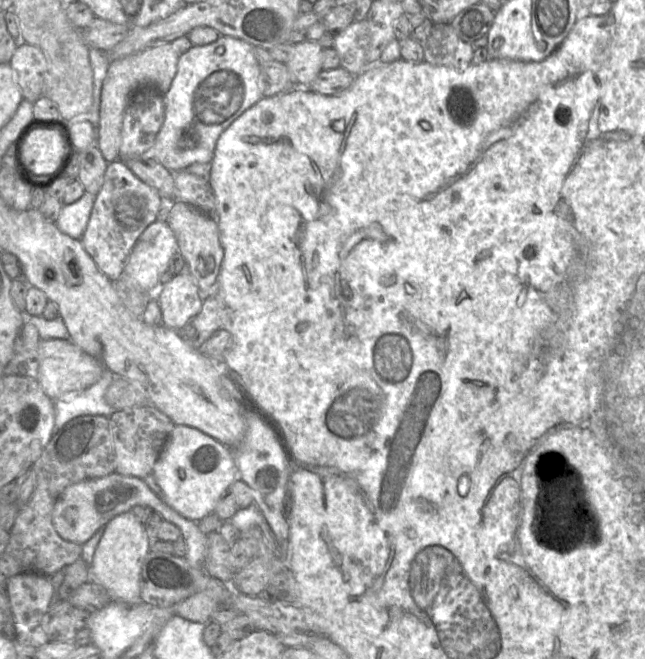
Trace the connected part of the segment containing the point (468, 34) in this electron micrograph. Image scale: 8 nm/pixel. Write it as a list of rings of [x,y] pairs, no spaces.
[[[479,2],[458,13],[450,24],[463,41],[472,43],[488,33],[494,17],[495,12]]]

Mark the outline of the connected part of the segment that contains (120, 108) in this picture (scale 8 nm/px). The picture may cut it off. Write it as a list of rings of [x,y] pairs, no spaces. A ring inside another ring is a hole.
[[[171,42],[157,45],[132,55],[111,60],[101,89],[101,103],[96,127],[96,145],[105,160],[110,163],[119,159],[121,129],[124,112],[133,94],[142,87],[154,87],[165,94],[176,75],[179,54]]]

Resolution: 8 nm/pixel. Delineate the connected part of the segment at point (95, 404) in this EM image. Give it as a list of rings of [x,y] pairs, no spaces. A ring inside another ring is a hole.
[[[104,368],[101,378],[92,386],[53,400],[55,431],[71,419],[82,415],[97,415],[109,418],[115,410],[107,404],[105,394],[114,376],[111,371]]]

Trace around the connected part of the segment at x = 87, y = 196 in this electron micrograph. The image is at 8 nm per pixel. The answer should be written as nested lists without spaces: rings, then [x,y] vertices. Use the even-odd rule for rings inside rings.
[[[85,191],[77,201],[62,205],[56,221],[58,229],[72,238],[81,239],[91,215],[94,199],[95,195]]]

